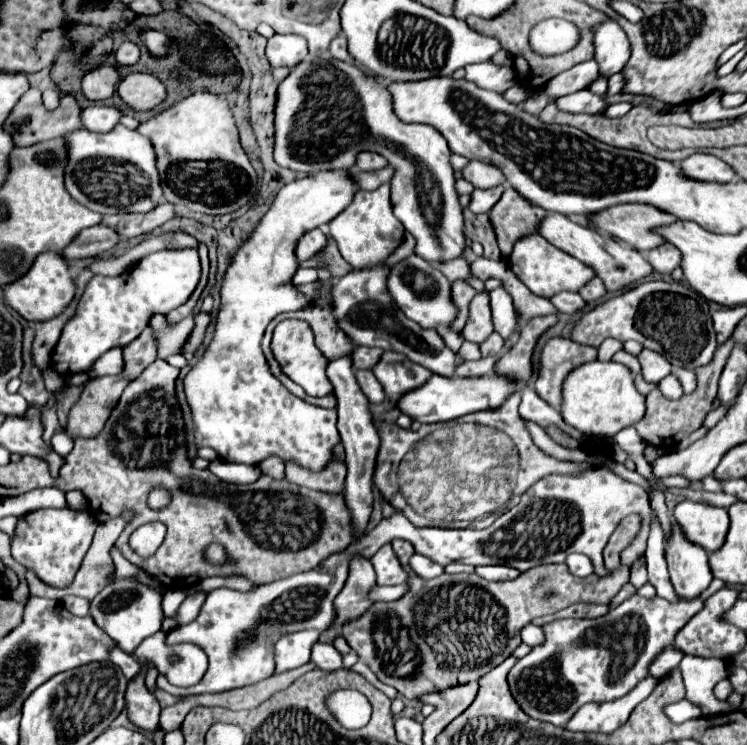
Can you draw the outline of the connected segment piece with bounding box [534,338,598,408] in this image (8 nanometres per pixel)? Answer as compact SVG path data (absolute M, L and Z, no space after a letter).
M552 338L544 350L540 360L540 376L536 380L536 392L550 406L560 408L560 384L564 376L578 368L578 364L586 364L596 360L598 350L592 346L584 346L566 338Z

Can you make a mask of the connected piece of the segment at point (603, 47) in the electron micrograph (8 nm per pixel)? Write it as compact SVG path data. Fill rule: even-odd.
M606 20L604 24L596 24L592 30L594 34L594 58L600 66L600 74L612 76L622 70L622 64L630 58L630 44L624 34L624 30L612 22Z

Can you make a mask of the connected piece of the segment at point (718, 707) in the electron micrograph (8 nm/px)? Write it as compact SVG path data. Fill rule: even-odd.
M684 656L678 668L686 686L686 700L696 704L704 716L716 716L730 710L726 702L720 702L714 696L714 686L728 676L722 660Z

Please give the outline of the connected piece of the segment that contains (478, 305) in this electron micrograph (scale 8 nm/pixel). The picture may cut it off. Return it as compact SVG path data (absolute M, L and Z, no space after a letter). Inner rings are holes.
M484 290L472 298L470 316L462 334L466 340L482 344L492 332L494 332L494 326L492 326L492 312L490 312L490 296L488 296L488 290Z

